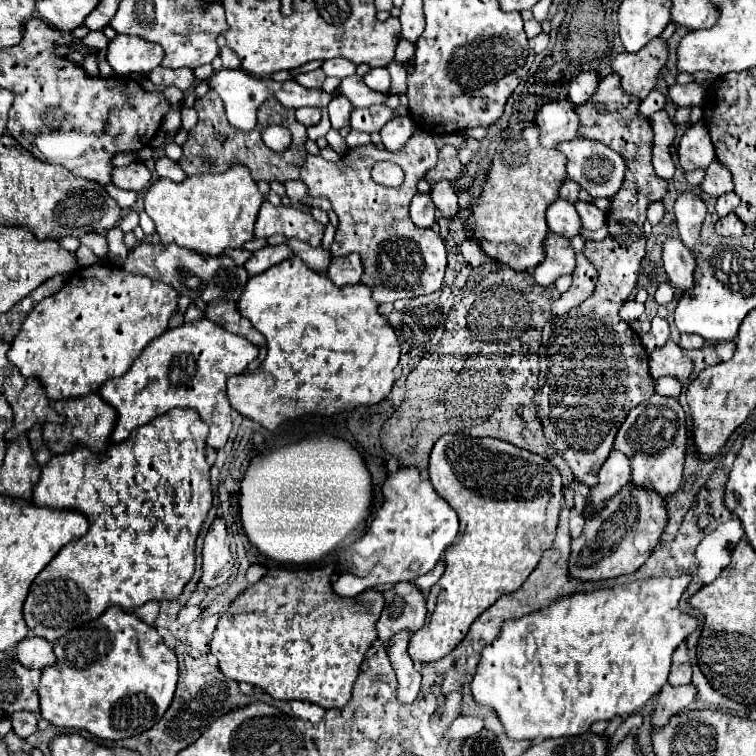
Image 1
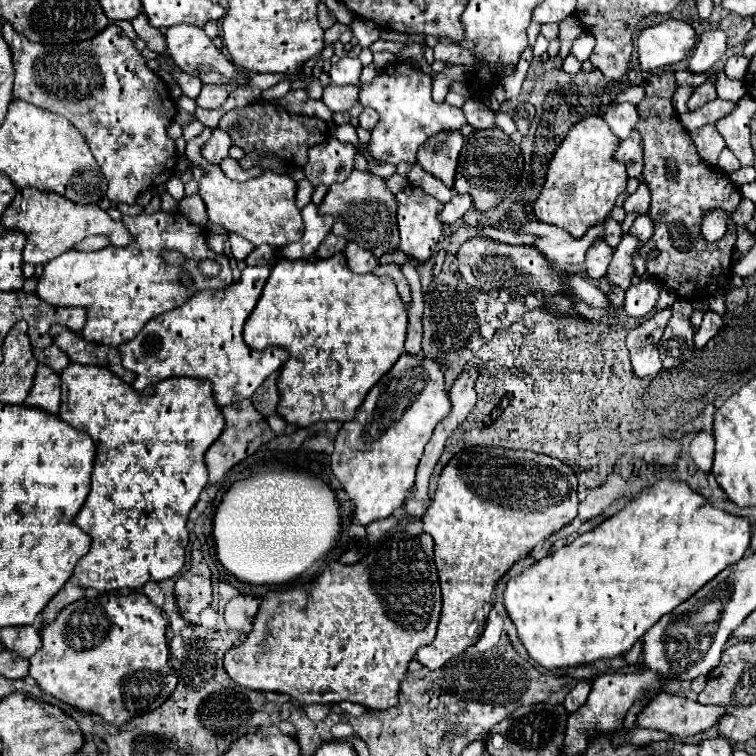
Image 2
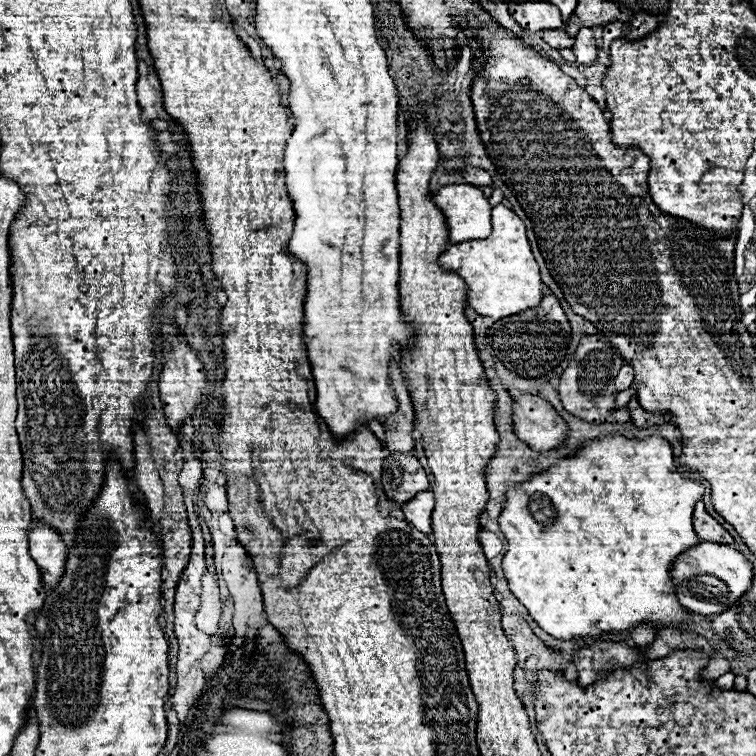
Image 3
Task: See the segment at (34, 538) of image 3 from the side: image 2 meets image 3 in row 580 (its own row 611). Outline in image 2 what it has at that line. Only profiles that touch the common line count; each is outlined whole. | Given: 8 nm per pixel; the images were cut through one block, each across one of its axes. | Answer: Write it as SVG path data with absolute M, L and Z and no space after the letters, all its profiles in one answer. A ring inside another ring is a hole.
M72 580L66 582L64 588L46 604L46 608L44 608L44 612L42 612L42 614L44 614L44 620L46 620L46 622L54 620L54 616L56 616L64 606L80 600L84 594L86 594L86 590L84 590L82 586L78 586L78 584L72 582Z

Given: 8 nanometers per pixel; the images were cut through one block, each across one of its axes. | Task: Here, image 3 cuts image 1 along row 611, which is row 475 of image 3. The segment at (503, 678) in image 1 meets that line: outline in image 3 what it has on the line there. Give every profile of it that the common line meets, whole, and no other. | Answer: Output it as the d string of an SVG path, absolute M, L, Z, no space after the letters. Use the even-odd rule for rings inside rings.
M610 436L610 438L598 438L596 442L588 442L576 452L576 456L558 460L556 466L548 468L540 476L534 476L532 480L520 486L512 486L508 490L506 506L500 514L500 528L508 544L508 550L502 558L502 570L506 574L508 588L520 600L520 604L528 608L534 622L556 640L574 640L574 636L590 638L590 636L602 636L604 632L626 632L640 624L652 624L656 630L660 628L684 630L692 620L688 616L688 610L678 602L678 598L672 598L674 586L670 578L670 566L676 562L674 558L678 558L684 550L700 544L700 538L696 536L692 526L692 514L696 502L700 502L702 496L704 496L704 488L700 482L686 480L678 474L674 466L672 448L660 436L650 436L646 440L626 440L624 436Z

